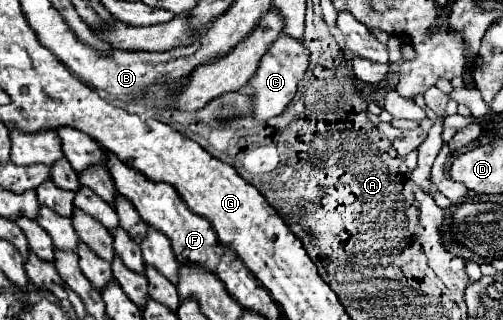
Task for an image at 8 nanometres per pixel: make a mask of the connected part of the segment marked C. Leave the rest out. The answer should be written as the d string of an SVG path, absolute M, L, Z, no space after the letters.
M279 37L271 43L269 51L261 57L261 63L255 71L255 77L251 77L249 87L253 87L253 119L267 121L271 117L277 117L283 113L287 103L297 93L297 83L305 75L309 63L309 49L303 45L303 41L291 41L291 37Z

